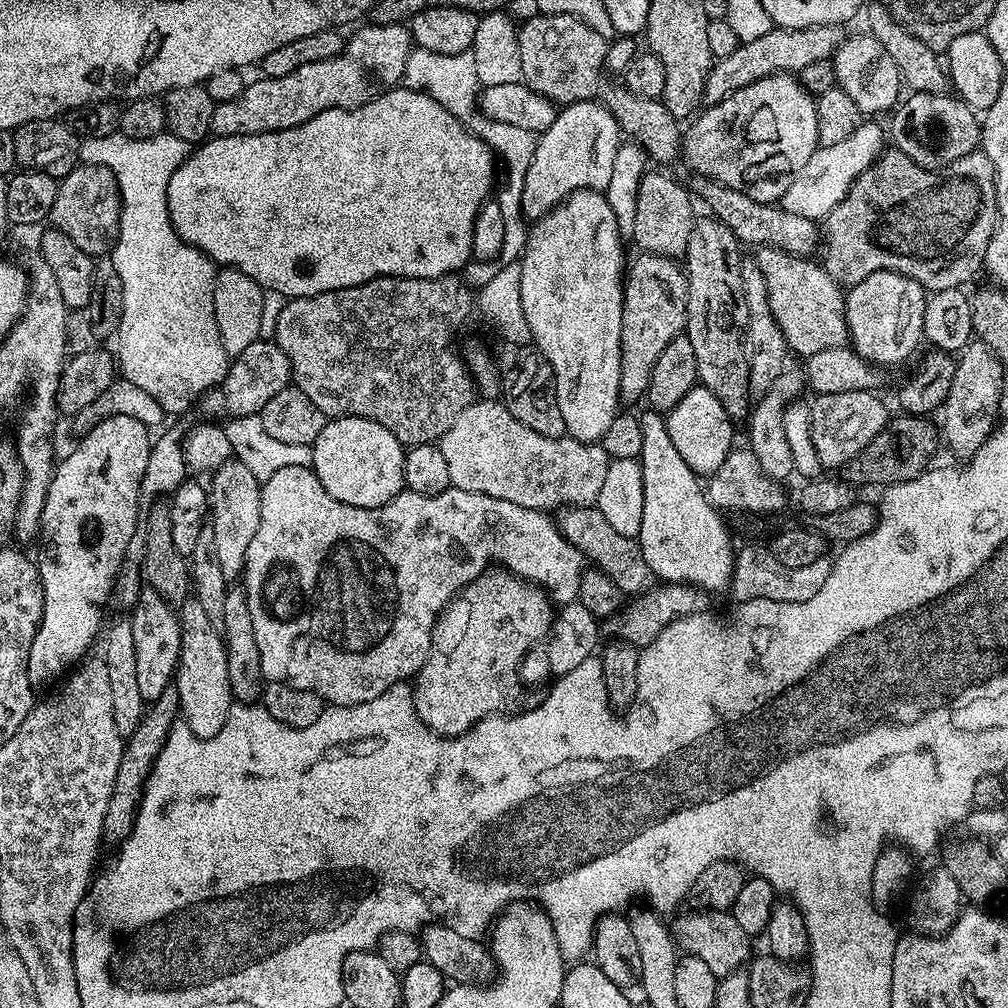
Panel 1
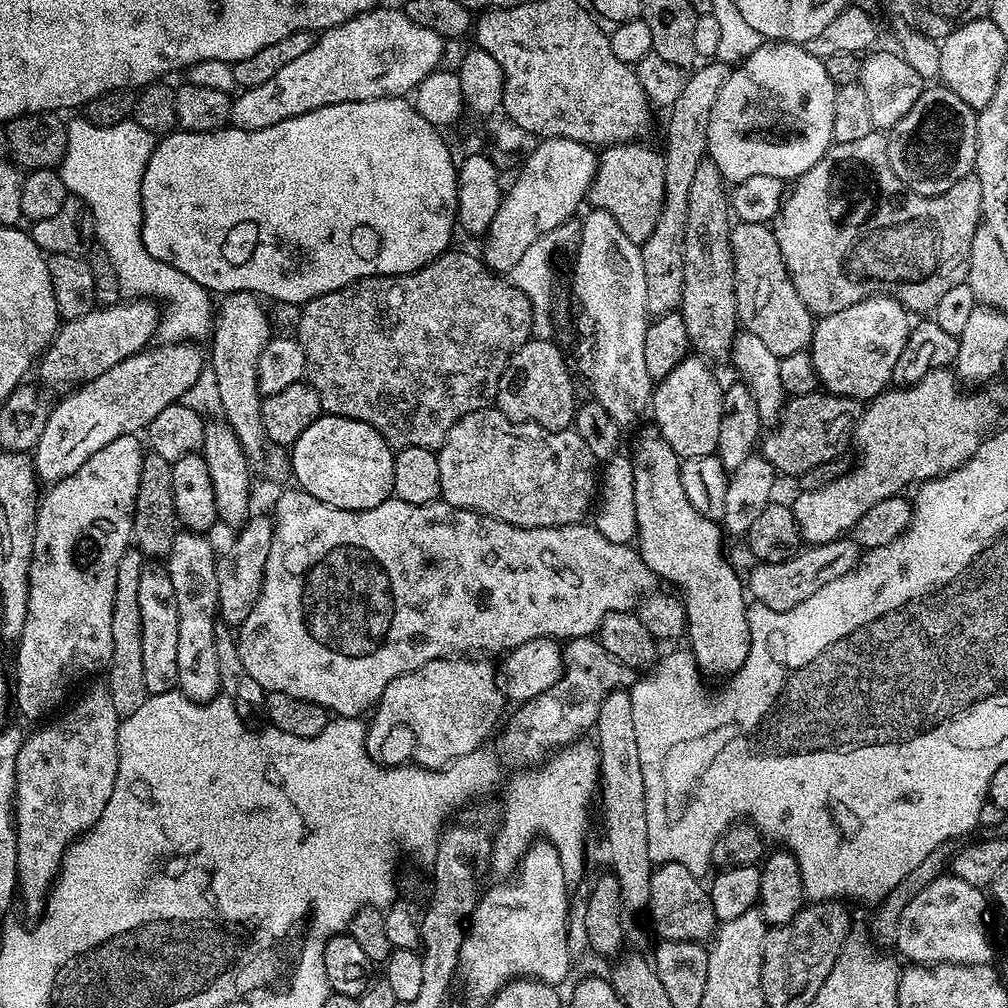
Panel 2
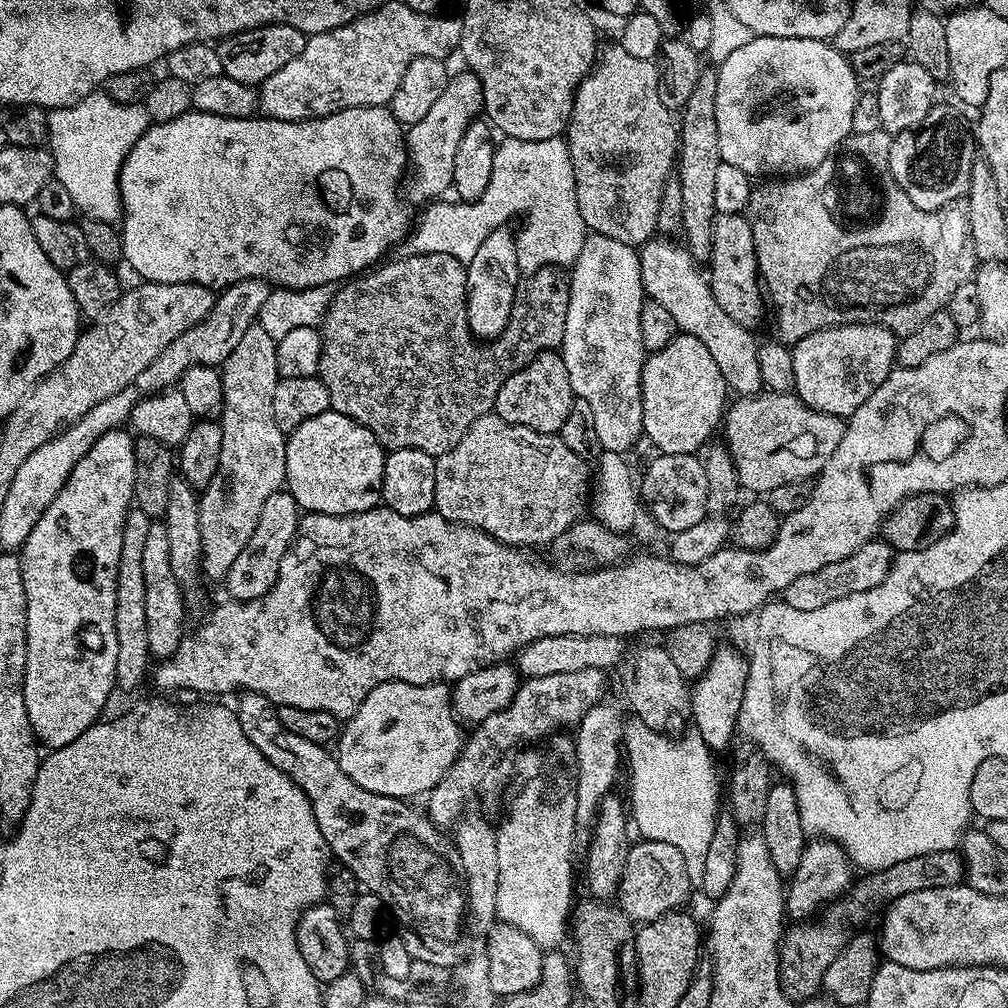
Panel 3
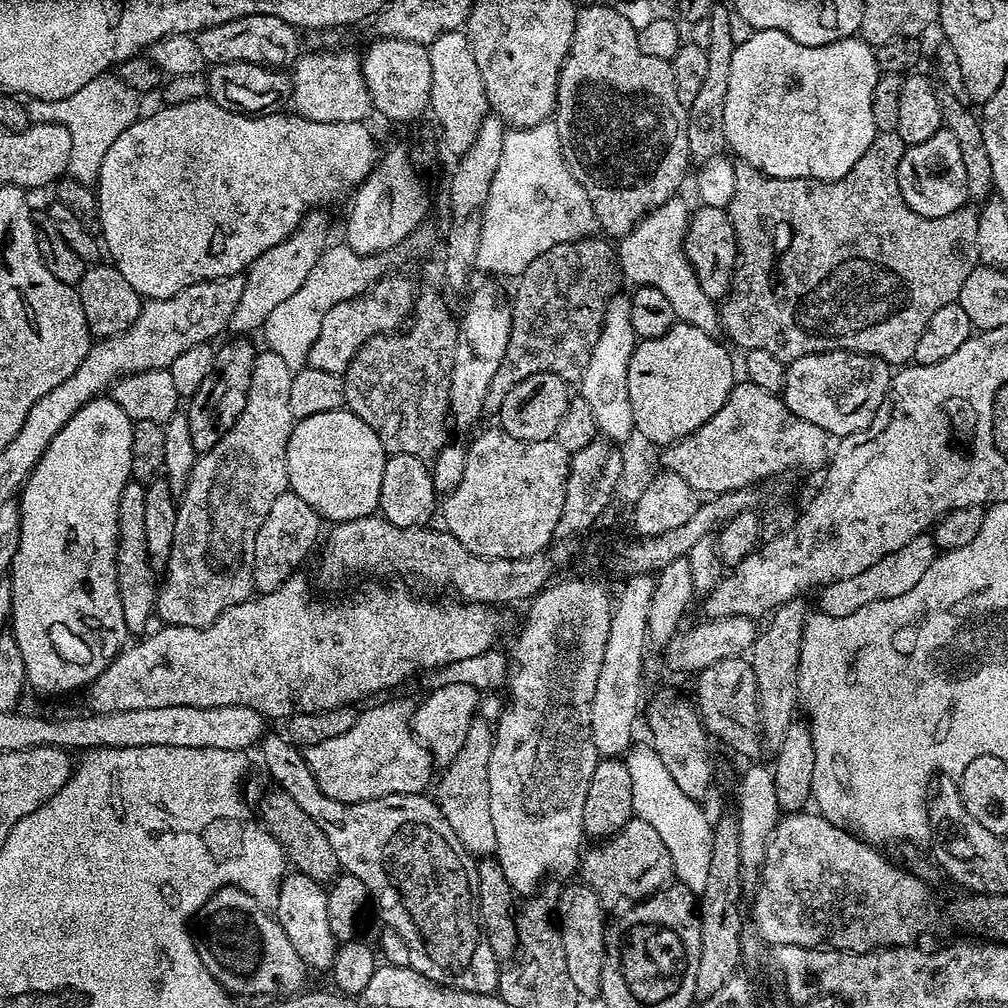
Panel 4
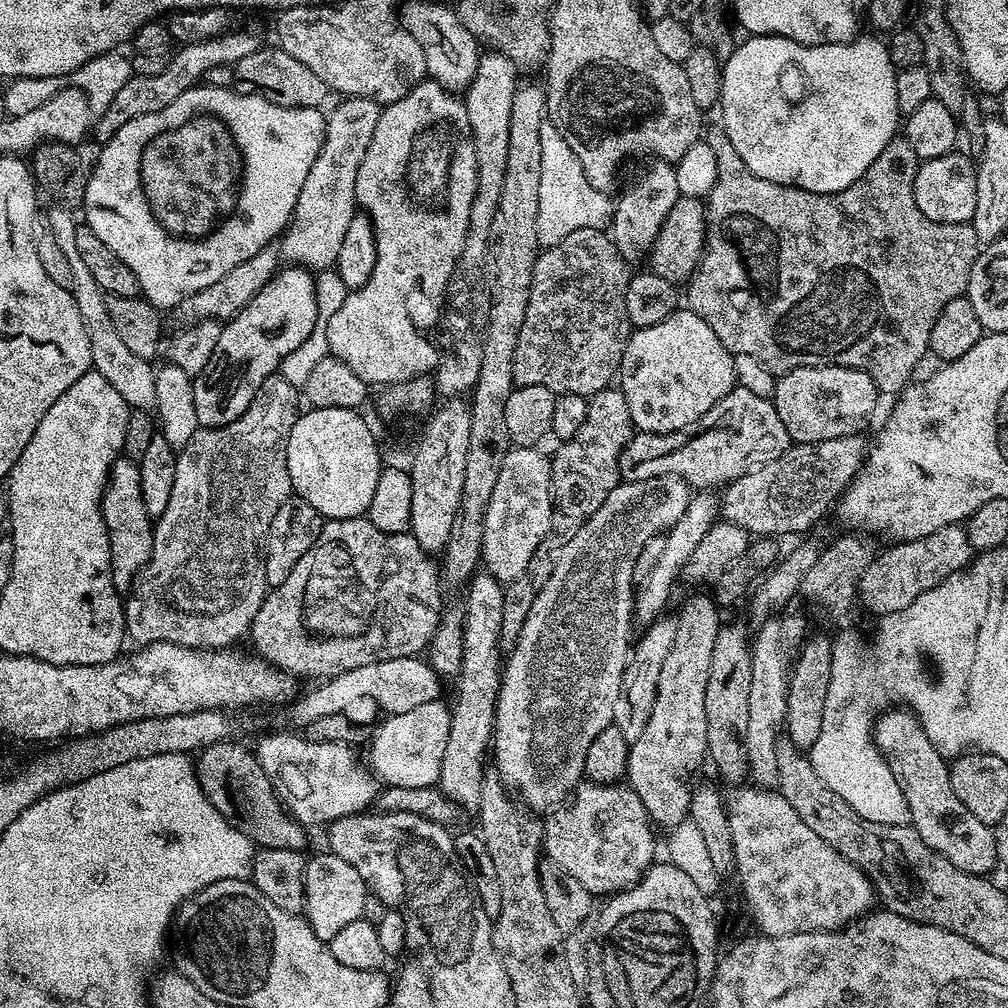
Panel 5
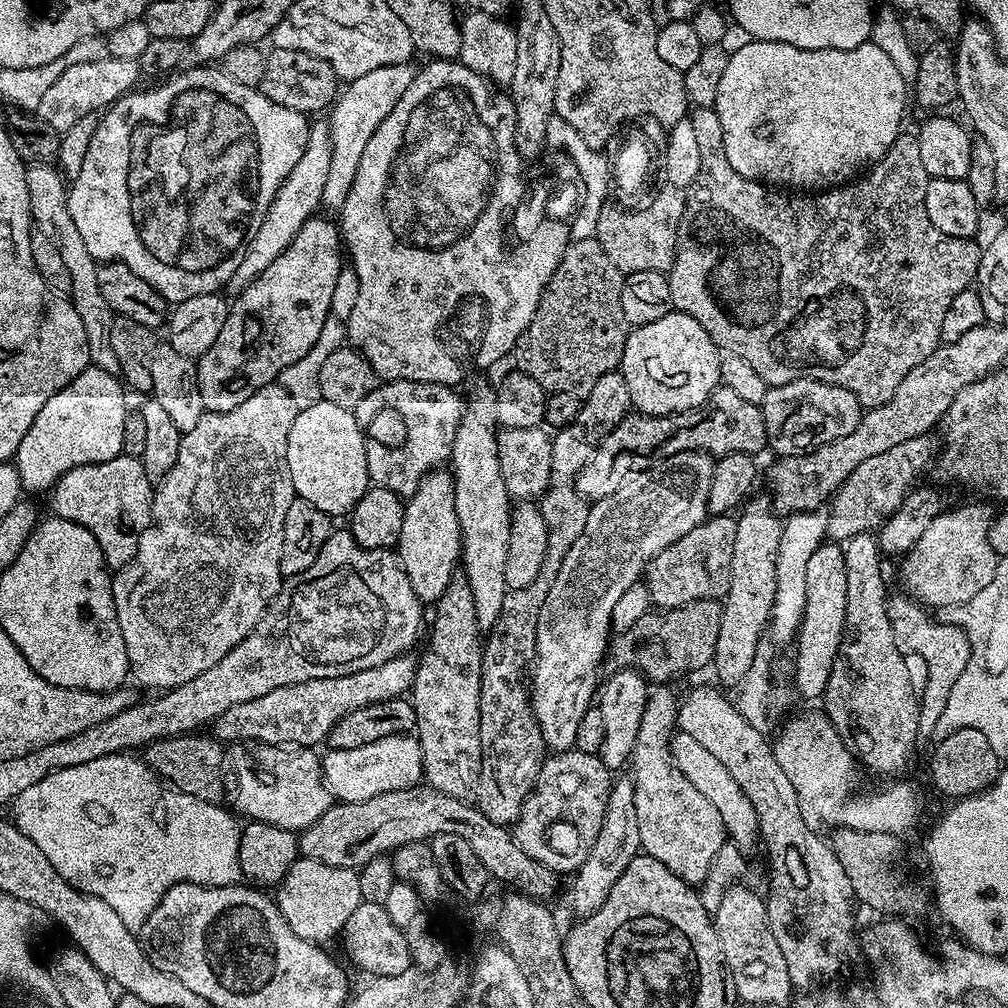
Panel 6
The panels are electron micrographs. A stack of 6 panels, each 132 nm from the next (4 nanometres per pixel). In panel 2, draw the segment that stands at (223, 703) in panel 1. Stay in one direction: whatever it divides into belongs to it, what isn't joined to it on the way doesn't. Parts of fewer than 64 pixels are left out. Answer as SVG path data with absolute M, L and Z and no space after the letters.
M189 530L177 531L174 546L166 558L170 583L174 585L174 598L178 602L178 678L179 691L192 700L213 700L221 695L218 682L218 653L214 647L214 626L218 623L218 574L216 573L217 549L212 549L207 535Z

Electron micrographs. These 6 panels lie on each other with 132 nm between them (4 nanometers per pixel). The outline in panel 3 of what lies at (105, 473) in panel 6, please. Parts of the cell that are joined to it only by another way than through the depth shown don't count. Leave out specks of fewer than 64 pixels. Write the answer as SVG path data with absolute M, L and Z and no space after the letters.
M133 507L131 511L129 511L128 517L126 518L126 522L124 523L124 529L122 530L122 554L118 558L118 574L116 575L116 605L114 606L114 634L118 634L118 666L116 667L116 688L119 691L124 692L132 692L136 687L139 686L143 680L146 680L146 677L150 672L150 664L148 668L148 663L153 659L150 654L150 641L146 634L146 582L144 581L144 577L142 575L142 554L144 553L144 544L146 542L146 537L148 537L150 526L154 522L153 517L145 514L142 509L138 507Z

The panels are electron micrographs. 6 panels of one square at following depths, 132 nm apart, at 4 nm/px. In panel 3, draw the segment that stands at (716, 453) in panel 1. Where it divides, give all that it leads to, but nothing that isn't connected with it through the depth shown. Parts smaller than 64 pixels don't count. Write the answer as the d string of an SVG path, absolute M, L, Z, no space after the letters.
M678 334L670 343L662 346L662 350L651 353L644 361L642 370L644 436L656 447L657 453L699 453L713 439L712 431L715 428L717 431L721 427L729 396L730 389L724 383L722 371L718 370L718 365L709 350L706 350L698 338Z

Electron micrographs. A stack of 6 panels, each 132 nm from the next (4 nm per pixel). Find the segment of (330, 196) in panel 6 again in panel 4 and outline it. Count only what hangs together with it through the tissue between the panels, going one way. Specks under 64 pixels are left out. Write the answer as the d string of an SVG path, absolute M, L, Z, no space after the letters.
M313 210L300 221L296 231L291 232L285 240L278 242L278 246L270 246L266 254L262 254L250 265L244 276L244 289L242 299L238 302L238 310L230 316L228 328L236 331L236 334L252 334L255 330L263 329L266 318L270 318L271 312L290 294L298 291L298 286L306 282L310 270L318 262L324 249L329 247L328 240L328 216L324 210Z

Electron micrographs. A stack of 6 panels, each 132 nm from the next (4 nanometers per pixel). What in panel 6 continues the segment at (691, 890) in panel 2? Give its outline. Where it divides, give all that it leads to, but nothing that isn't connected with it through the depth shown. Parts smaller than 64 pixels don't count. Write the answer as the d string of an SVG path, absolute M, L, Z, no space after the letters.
M569 750L549 755L540 767L536 785L526 798L520 818L514 825L516 844L523 852L530 854L530 858L550 866L558 874L575 873L582 866L602 828L613 781L613 773L600 761L597 753Z

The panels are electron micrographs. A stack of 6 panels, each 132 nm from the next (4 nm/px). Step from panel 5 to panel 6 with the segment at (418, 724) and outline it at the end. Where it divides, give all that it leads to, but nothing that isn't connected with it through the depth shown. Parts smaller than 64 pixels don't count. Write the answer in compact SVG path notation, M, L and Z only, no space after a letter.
M412 734L378 738L378 742L370 742L370 746L358 746L358 750L333 748L325 753L322 756L324 784L328 787L329 797L341 804L366 802L366 798L374 798L374 794L386 794L386 790L417 787L424 774L422 746Z

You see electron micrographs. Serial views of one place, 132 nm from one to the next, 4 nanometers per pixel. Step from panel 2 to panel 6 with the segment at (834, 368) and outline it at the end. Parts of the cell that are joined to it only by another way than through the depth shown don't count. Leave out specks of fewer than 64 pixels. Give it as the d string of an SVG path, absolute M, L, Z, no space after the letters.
M795 380L785 384L771 385L764 399L762 411L768 435L767 447L773 448L777 457L801 456L803 452L814 452L838 438L846 438L846 434L856 429L862 415L858 398L850 390L821 380Z

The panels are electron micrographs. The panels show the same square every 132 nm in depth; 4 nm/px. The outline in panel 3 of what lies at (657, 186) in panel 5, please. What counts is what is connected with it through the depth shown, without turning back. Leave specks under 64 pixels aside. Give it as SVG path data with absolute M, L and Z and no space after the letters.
M656 236L647 243L641 245L640 269L642 270L642 280L645 295L656 302L661 303L671 315L677 329L687 336L698 338L700 342L713 355L714 362L718 365L718 370L722 371L724 383L737 395L757 395L763 389L763 382L758 365L759 341L755 340L755 333L740 323L734 321L730 314L719 306L715 301L712 288L709 286L705 273L701 270L698 262L688 252L687 247L681 243L674 243L672 239L664 236Z

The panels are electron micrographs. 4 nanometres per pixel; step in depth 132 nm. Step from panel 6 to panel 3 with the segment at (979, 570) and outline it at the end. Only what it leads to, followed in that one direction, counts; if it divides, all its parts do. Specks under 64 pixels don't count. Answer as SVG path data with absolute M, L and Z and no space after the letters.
M882 538L866 542L850 554L850 558L842 558L842 562L830 562L830 566L822 566L822 570L814 570L814 574L802 574L786 586L782 594L783 603L794 606L794 610L818 610L818 606L826 606L826 602L838 602L838 598L846 598L850 594L858 594L866 590L874 590L886 578L892 568L894 549Z

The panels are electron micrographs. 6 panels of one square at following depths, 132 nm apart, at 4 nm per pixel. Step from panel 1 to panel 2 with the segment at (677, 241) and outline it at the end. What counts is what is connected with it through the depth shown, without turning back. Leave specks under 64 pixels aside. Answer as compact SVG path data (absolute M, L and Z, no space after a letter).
M648 142L610 144L599 153L587 199L592 208L601 208L608 214L614 214L614 220L618 226L622 226L626 238L642 245L646 238L650 238L650 234L654 234L654 226L658 226L664 201L665 178L663 155L657 149L655 152Z

